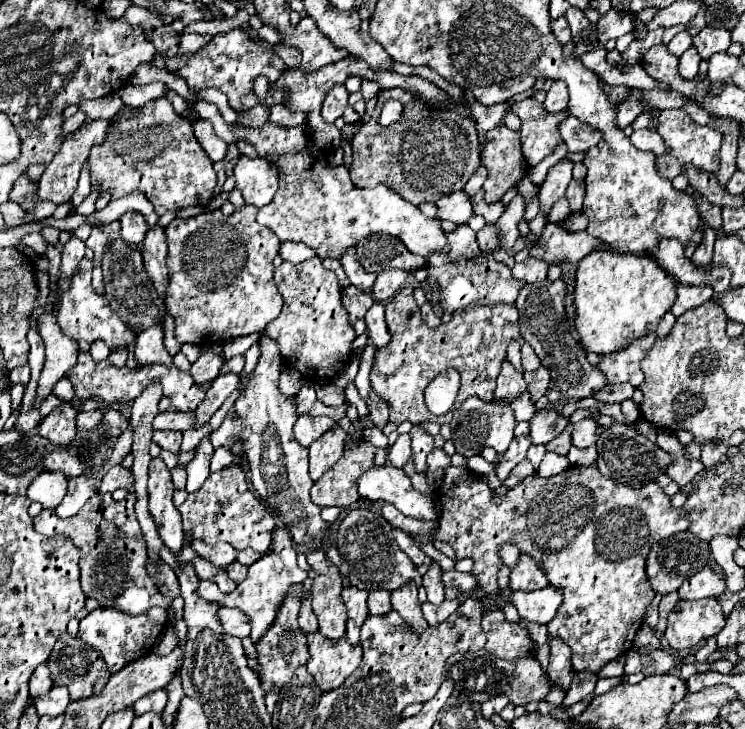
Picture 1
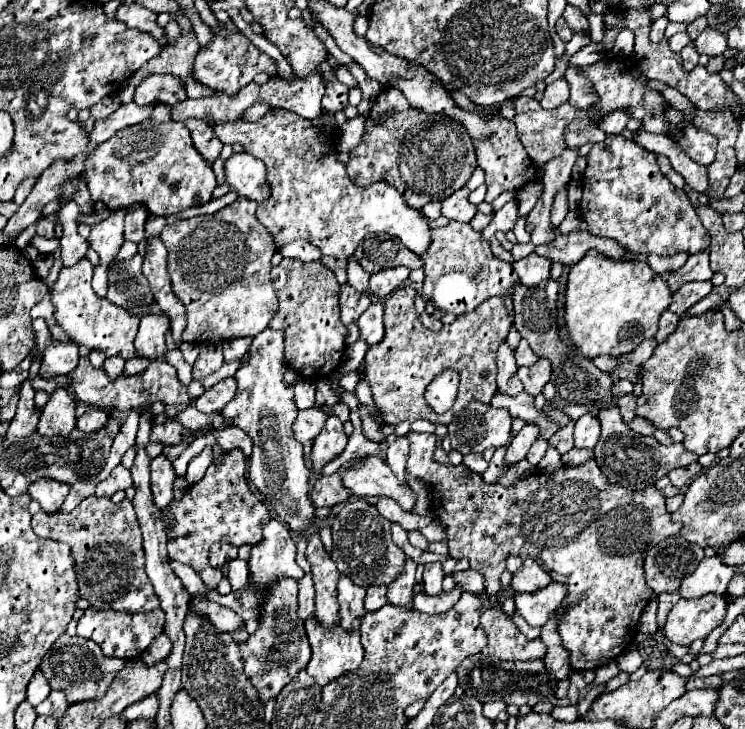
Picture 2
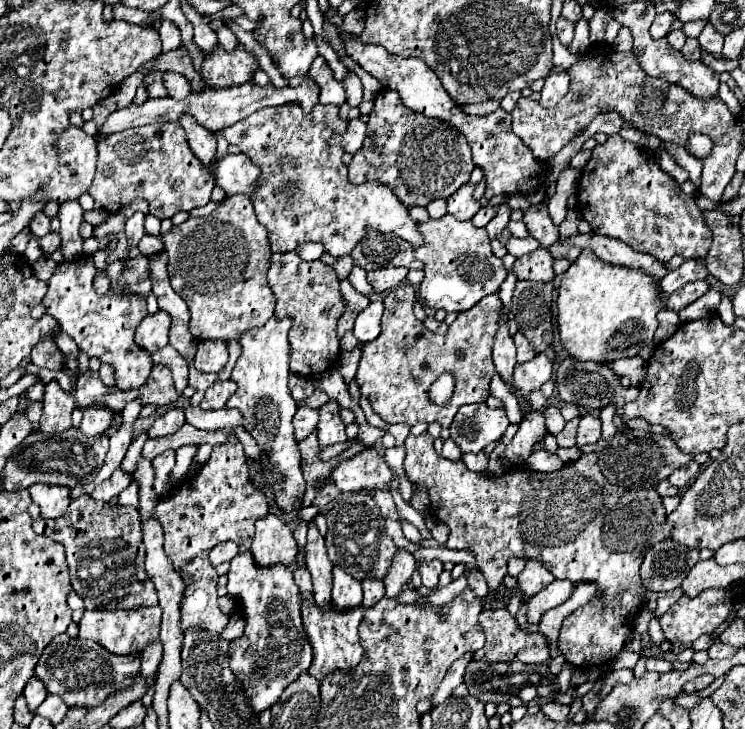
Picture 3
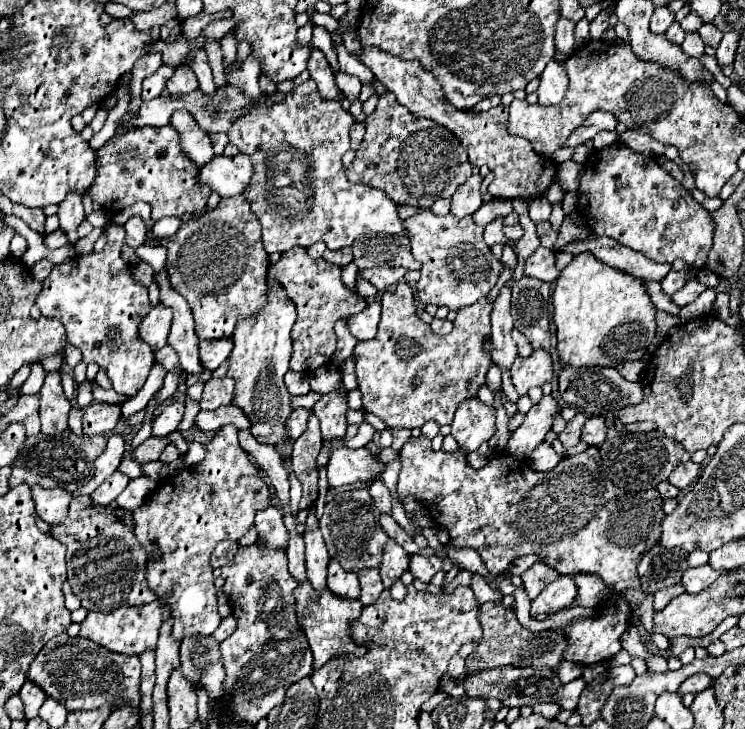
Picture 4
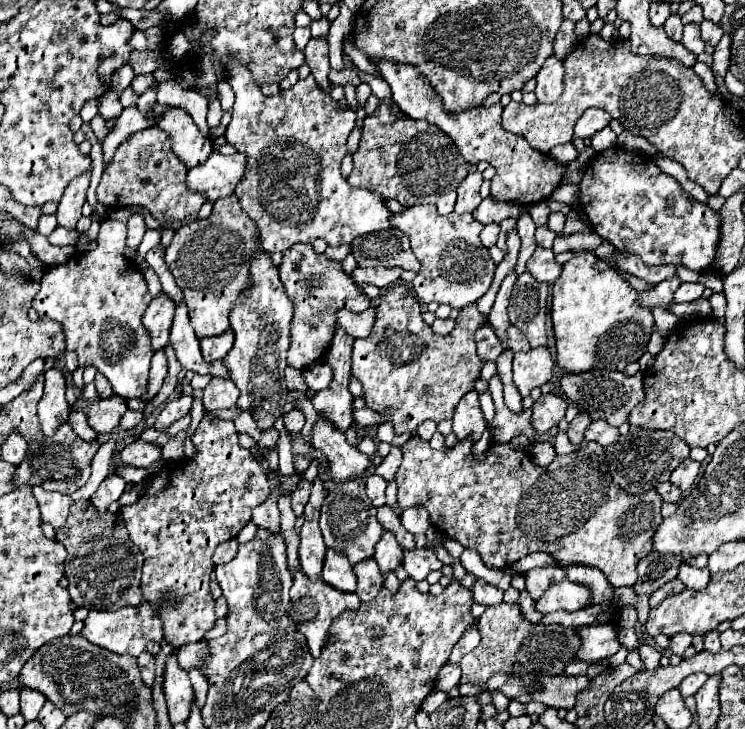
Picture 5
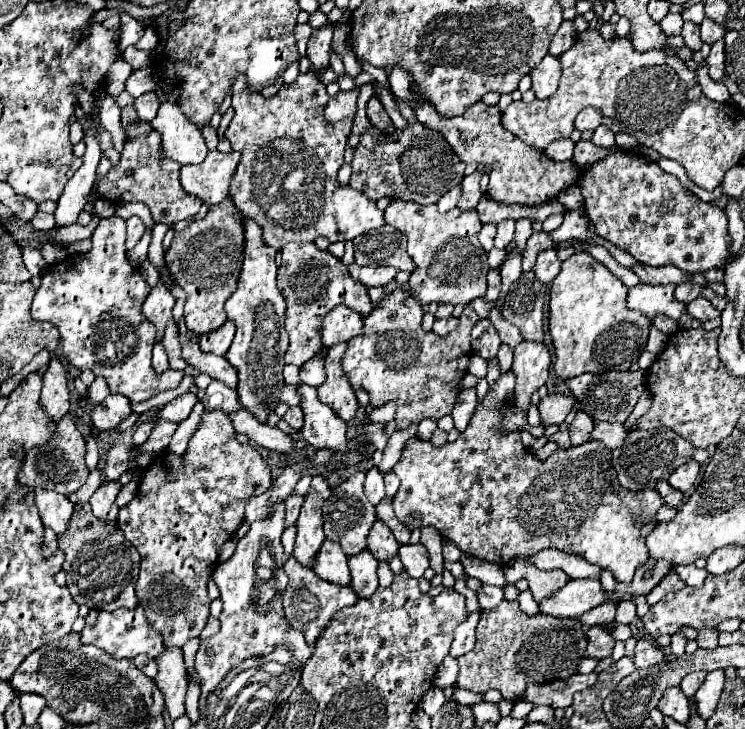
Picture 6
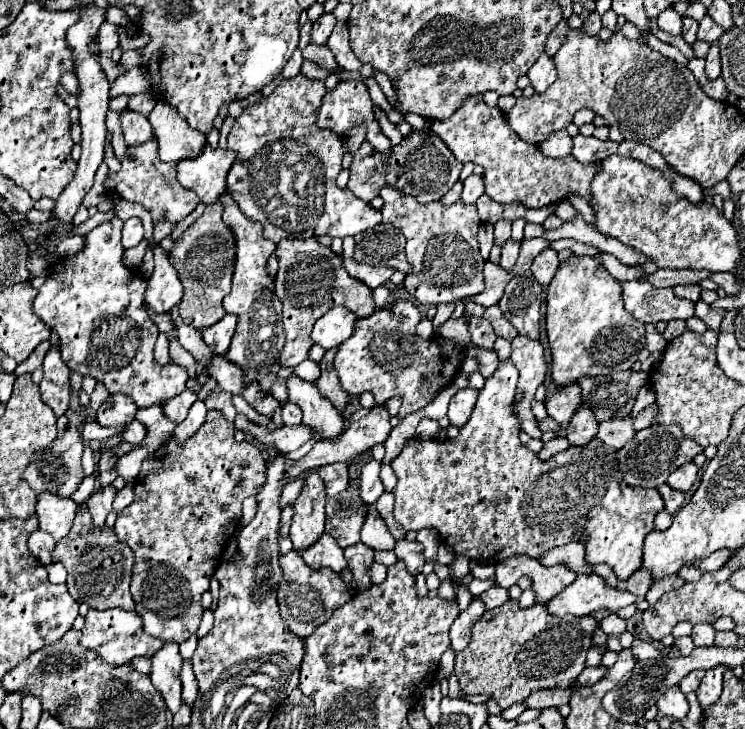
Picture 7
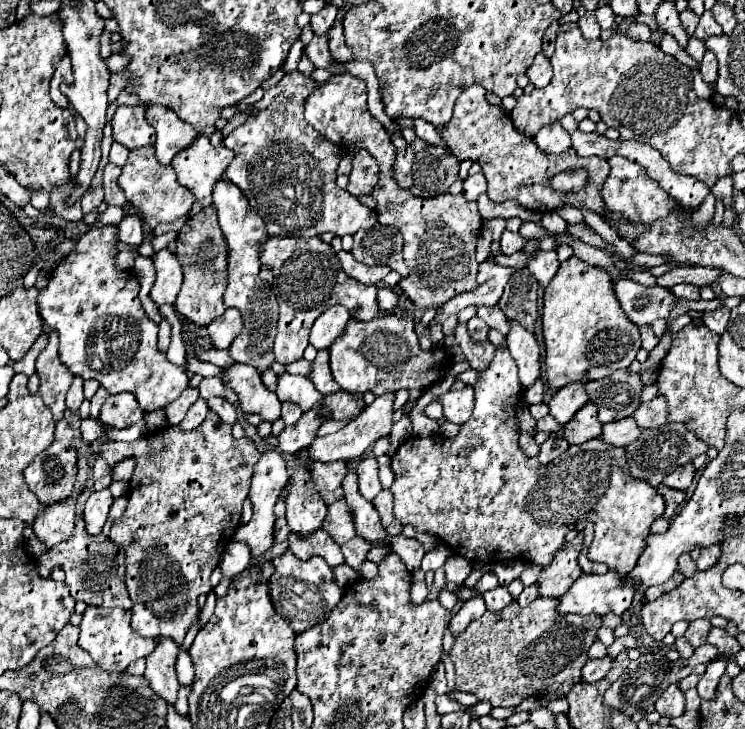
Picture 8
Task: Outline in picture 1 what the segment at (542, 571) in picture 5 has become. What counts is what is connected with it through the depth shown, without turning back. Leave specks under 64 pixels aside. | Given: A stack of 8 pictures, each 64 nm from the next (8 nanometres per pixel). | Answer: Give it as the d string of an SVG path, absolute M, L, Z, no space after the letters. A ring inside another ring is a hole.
M522 554L518 566L512 568L512 574L510 574L510 590L514 590L514 592L516 590L530 592L530 590L546 588L546 586L548 586L546 574L536 566L536 562L528 554Z

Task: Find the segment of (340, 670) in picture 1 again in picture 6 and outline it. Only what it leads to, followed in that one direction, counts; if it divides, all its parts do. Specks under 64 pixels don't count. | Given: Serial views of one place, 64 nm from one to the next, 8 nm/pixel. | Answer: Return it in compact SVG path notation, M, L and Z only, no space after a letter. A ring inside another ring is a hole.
M290 556L284 562L284 570L290 578L282 602L284 602L284 616L290 622L290 626L298 632L302 632L306 636L308 646L314 646L314 640L320 636L320 632L326 628L326 624L330 622L330 618L342 610L344 606L352 606L356 604L356 592L350 586L336 586L332 582L324 582L322 578L318 578L310 568L302 566L300 562L296 562L294 556Z

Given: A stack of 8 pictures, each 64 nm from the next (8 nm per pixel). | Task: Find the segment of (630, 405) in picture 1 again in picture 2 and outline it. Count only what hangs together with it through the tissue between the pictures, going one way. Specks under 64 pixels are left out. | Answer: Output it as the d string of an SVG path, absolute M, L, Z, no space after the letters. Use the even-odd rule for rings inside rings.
M544 280L536 286L516 286L514 290L514 322L522 338L528 340L530 348L538 354L544 356L552 362L552 374L554 374L554 384L558 388L558 394L570 402L570 404L584 404L584 406L594 406L596 402L618 402L618 408L622 412L624 422L630 422L634 418L634 406L636 406L636 396L634 394L624 394L622 398L612 398L612 376L608 372L598 370L590 360L582 358L576 354L576 348L568 346L560 338L558 322L556 322L556 296L558 296L558 282L556 280Z

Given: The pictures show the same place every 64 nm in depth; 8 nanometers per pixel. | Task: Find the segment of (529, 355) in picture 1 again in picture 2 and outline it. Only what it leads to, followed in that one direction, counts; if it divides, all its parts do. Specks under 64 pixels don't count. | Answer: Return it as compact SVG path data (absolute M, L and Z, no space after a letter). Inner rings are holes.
M522 338L518 348L516 348L516 362L518 362L518 366L532 366L536 360L538 360L538 356L532 352L528 342Z

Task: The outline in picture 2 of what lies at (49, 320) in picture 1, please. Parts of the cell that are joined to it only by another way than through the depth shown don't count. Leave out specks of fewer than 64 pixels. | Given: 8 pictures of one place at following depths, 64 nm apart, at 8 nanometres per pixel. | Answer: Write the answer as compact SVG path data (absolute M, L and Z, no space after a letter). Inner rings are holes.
M52 340L42 358L42 376L56 376L56 374L70 374L78 366L78 346L74 342L58 342Z

